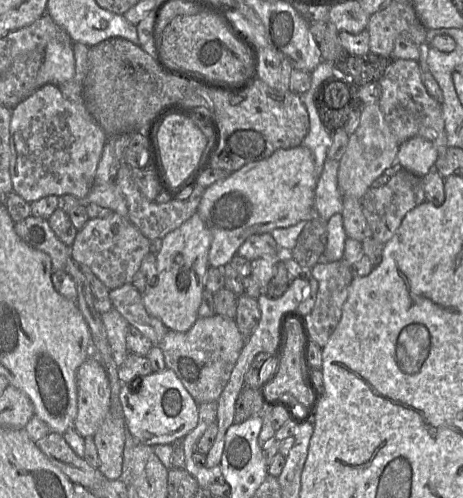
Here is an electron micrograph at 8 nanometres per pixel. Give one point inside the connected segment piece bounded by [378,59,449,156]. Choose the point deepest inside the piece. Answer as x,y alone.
408,108

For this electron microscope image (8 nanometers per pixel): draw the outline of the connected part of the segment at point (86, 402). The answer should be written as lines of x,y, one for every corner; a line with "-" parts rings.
89,357
77,370
77,415
74,420
75,431
82,436
93,437
110,411
110,387
107,373
93,357

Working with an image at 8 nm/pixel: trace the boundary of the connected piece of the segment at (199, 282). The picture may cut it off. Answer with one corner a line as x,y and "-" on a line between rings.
197,213
160,241
160,250
156,255
157,282
141,297
147,313
158,318
170,330
186,332
198,318
210,267
208,254
211,242
211,232

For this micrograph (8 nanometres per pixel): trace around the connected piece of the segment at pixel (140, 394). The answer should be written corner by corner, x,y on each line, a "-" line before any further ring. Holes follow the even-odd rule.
165,368
123,384
120,403
127,431
148,446
172,444
183,439
198,423
198,405
183,386
175,372
-
139,383
137,390
133,385

